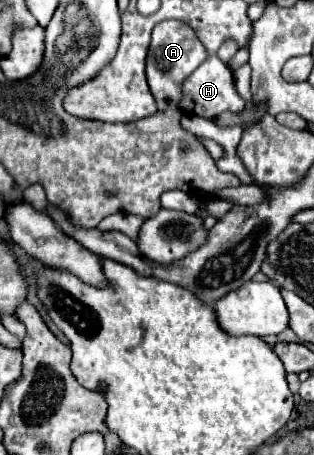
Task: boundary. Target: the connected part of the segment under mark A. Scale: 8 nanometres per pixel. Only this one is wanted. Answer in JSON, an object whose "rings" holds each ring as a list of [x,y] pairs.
{"rings":[[[172,21],[172,23],[158,23],[152,31],[152,41],[146,57],[146,77],[148,77],[148,87],[156,99],[156,105],[160,111],[164,109],[174,109],[178,107],[180,101],[180,87],[182,81],[206,59],[206,49],[194,35],[194,31],[182,23],[182,21]]]}

